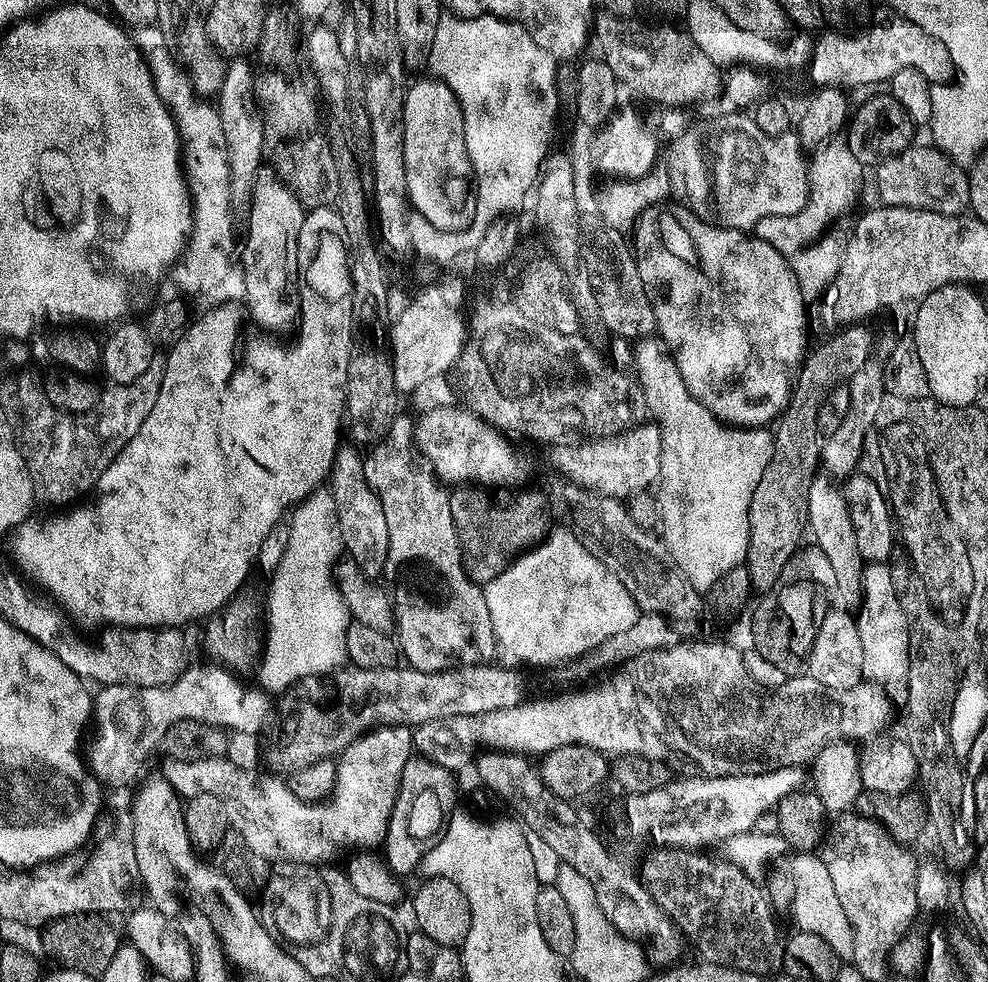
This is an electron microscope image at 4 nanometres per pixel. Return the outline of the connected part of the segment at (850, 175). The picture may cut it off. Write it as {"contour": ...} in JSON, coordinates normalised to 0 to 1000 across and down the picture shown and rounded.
{"contour":[[[855,146],[844,151],[823,156],[818,173],[818,206],[804,220],[777,219],[769,223],[761,233],[761,238],[769,245],[783,252],[794,261],[801,262],[817,248],[832,240],[842,226],[856,217],[866,202],[874,169],[868,165]]]}

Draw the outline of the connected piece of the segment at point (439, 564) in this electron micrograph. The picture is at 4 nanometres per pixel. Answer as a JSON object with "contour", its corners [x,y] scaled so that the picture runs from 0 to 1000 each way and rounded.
{"contour":[[[402,422],[397,427],[393,443],[376,460],[377,468],[374,464],[372,473],[374,492],[385,507],[387,523],[391,523],[394,548],[391,591],[397,594],[395,610],[399,616],[399,644],[403,649],[404,667],[413,671],[410,672],[412,679],[424,684],[452,684],[497,673],[501,669],[498,667],[504,664],[504,657],[496,633],[496,621],[492,621],[490,601],[476,590],[470,578],[460,527],[455,527],[454,498],[421,458],[420,427],[416,423]]]}

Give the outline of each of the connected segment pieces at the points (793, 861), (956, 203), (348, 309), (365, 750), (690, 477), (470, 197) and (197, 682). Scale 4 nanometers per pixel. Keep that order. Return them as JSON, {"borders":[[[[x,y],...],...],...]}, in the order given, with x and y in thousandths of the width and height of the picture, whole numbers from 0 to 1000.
{"borders":[[[[807,867],[797,876],[798,888],[802,891],[802,937],[806,940],[805,944],[816,951],[828,951],[828,955],[834,956],[840,962],[840,967],[844,967],[847,976],[854,980],[861,979],[864,947],[860,943],[860,935],[856,935],[856,927],[852,927],[852,919],[848,919],[848,909],[844,907],[833,871]]],[[[921,149],[916,155],[910,155],[908,159],[902,159],[901,162],[886,168],[890,207],[914,212],[941,212],[944,216],[952,216],[959,220],[973,219],[981,211],[981,180],[976,180],[972,176],[975,174],[950,151],[926,151]]],[[[339,211],[322,212],[309,219],[306,234],[302,238],[302,263],[309,270],[316,269],[316,273],[309,272],[306,277],[302,298],[304,339],[300,342],[300,354],[290,354],[279,346],[263,346],[259,350],[261,331],[247,312],[238,314],[235,310],[223,310],[220,314],[213,315],[207,322],[202,322],[199,326],[197,323],[190,333],[177,343],[178,351],[170,363],[170,371],[165,374],[166,384],[160,397],[160,409],[156,409],[156,418],[152,418],[148,430],[144,430],[144,438],[140,438],[140,442],[132,446],[119,466],[103,483],[92,506],[93,513],[78,512],[66,520],[69,521],[66,525],[53,525],[50,530],[29,527],[11,543],[12,566],[17,574],[15,577],[37,600],[46,599],[40,601],[46,604],[53,603],[49,604],[52,610],[70,628],[78,627],[79,630],[90,631],[93,635],[102,634],[101,636],[119,640],[182,640],[213,626],[214,623],[222,624],[232,614],[230,611],[246,597],[259,565],[264,565],[269,548],[280,541],[279,533],[286,525],[288,529],[293,519],[305,513],[318,498],[325,496],[335,486],[340,459],[346,455],[344,431],[349,431],[350,428],[352,370],[358,353],[354,249]]],[[[395,737],[387,741],[379,741],[367,749],[361,749],[340,774],[340,799],[336,810],[329,817],[313,817],[303,815],[295,807],[290,797],[284,794],[258,794],[256,787],[243,783],[230,772],[209,771],[204,775],[178,775],[167,773],[164,788],[172,796],[179,811],[189,813],[200,809],[217,809],[225,821],[229,821],[229,829],[234,846],[239,847],[257,866],[257,870],[265,870],[273,878],[291,876],[293,881],[315,880],[327,881],[340,864],[356,864],[352,866],[381,866],[388,860],[393,848],[393,838],[405,808],[405,797],[409,781],[418,773],[418,742],[412,737]]],[[[649,344],[643,347],[644,379],[648,396],[656,410],[656,420],[664,423],[670,446],[668,463],[667,508],[670,510],[670,549],[676,563],[690,580],[696,596],[710,605],[720,604],[723,593],[735,585],[735,580],[750,577],[757,568],[759,552],[759,507],[763,507],[763,495],[771,487],[771,479],[779,470],[781,440],[776,435],[751,436],[725,427],[694,397],[690,381],[682,369],[679,357],[667,344]]],[[[434,79],[419,85],[410,96],[410,171],[413,207],[425,215],[430,229],[445,233],[446,236],[465,236],[478,227],[482,216],[480,207],[480,180],[478,166],[474,160],[474,140],[470,136],[470,121],[466,111],[466,99],[461,98],[455,88],[446,81]]],[[[195,678],[187,679],[186,685],[179,690],[175,697],[165,697],[164,699],[152,699],[151,701],[137,701],[136,699],[123,699],[122,697],[107,697],[104,698],[96,706],[95,709],[95,741],[97,737],[97,752],[93,758],[94,762],[87,766],[88,775],[94,785],[94,789],[106,799],[109,798],[130,798],[138,790],[138,785],[149,776],[150,772],[157,768],[159,764],[165,759],[166,753],[169,749],[169,744],[172,743],[178,735],[184,735],[185,732],[195,732],[196,735],[209,736],[215,741],[228,742],[232,746],[238,747],[241,745],[249,745],[254,747],[262,747],[271,736],[276,736],[277,733],[277,713],[272,706],[264,703],[262,700],[247,701],[247,697],[239,688],[234,688],[230,684],[230,679],[219,678],[223,680],[194,680]]]]}

